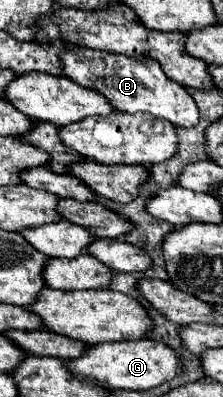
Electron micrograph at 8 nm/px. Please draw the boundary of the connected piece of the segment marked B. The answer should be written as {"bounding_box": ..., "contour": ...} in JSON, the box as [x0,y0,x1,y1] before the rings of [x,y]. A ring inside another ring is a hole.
{"bounding_box":[59,45,199,127],"contour":[[[67,45],[59,57],[63,61],[63,75],[67,79],[85,89],[101,93],[117,111],[147,111],[155,117],[167,119],[175,127],[195,127],[199,121],[199,111],[193,97],[183,89],[183,85],[169,79],[155,59],[129,59],[125,55],[109,55],[107,51],[93,51],[89,47],[73,45]]]}

